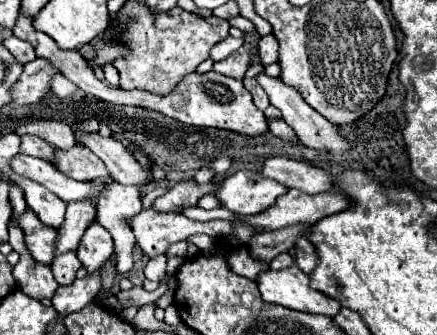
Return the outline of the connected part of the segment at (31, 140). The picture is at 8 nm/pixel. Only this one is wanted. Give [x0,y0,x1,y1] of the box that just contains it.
[20,136,54,160]

